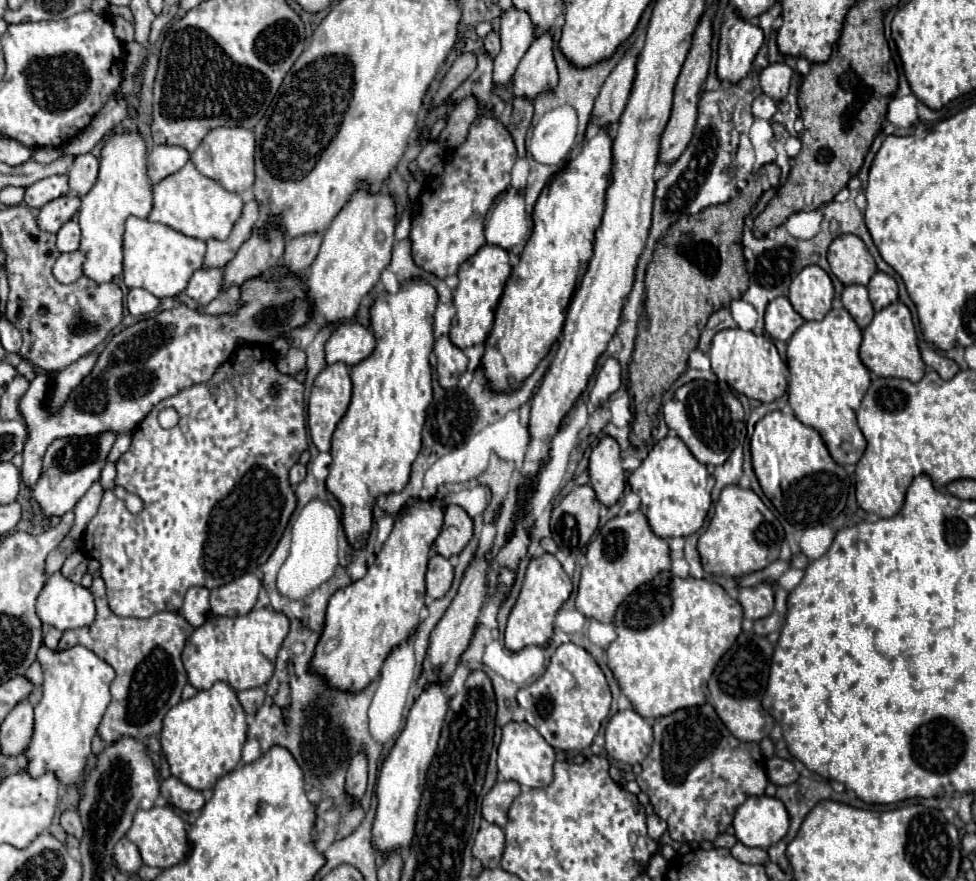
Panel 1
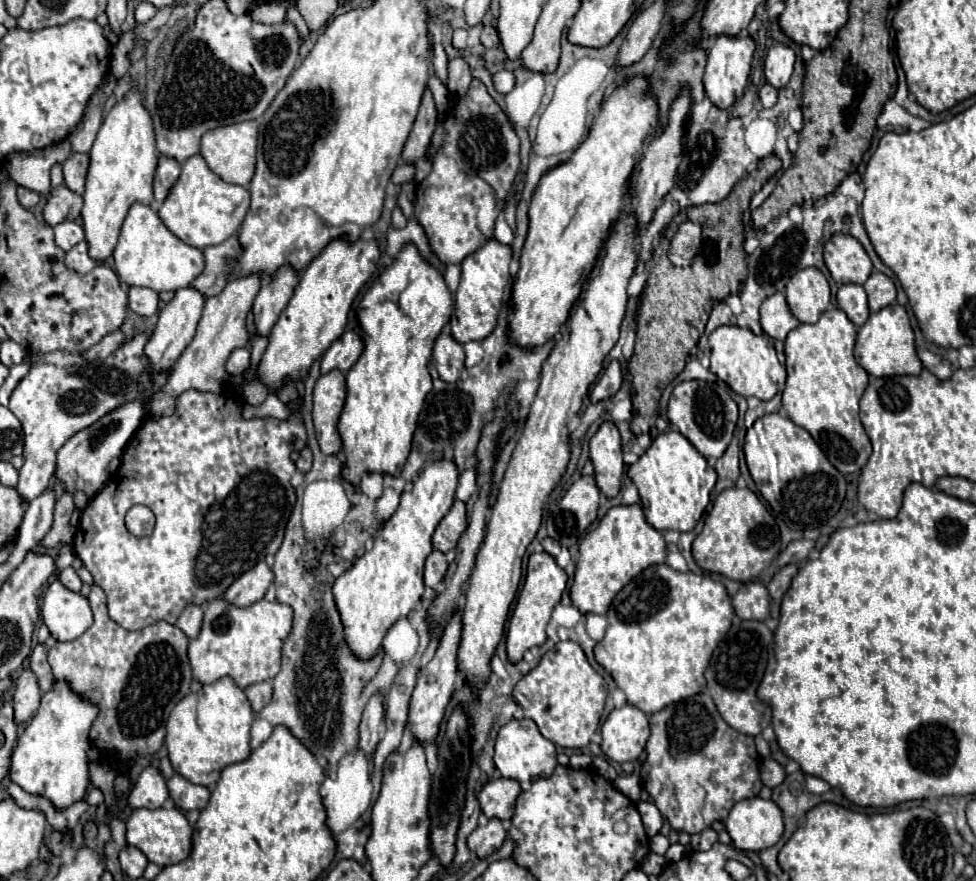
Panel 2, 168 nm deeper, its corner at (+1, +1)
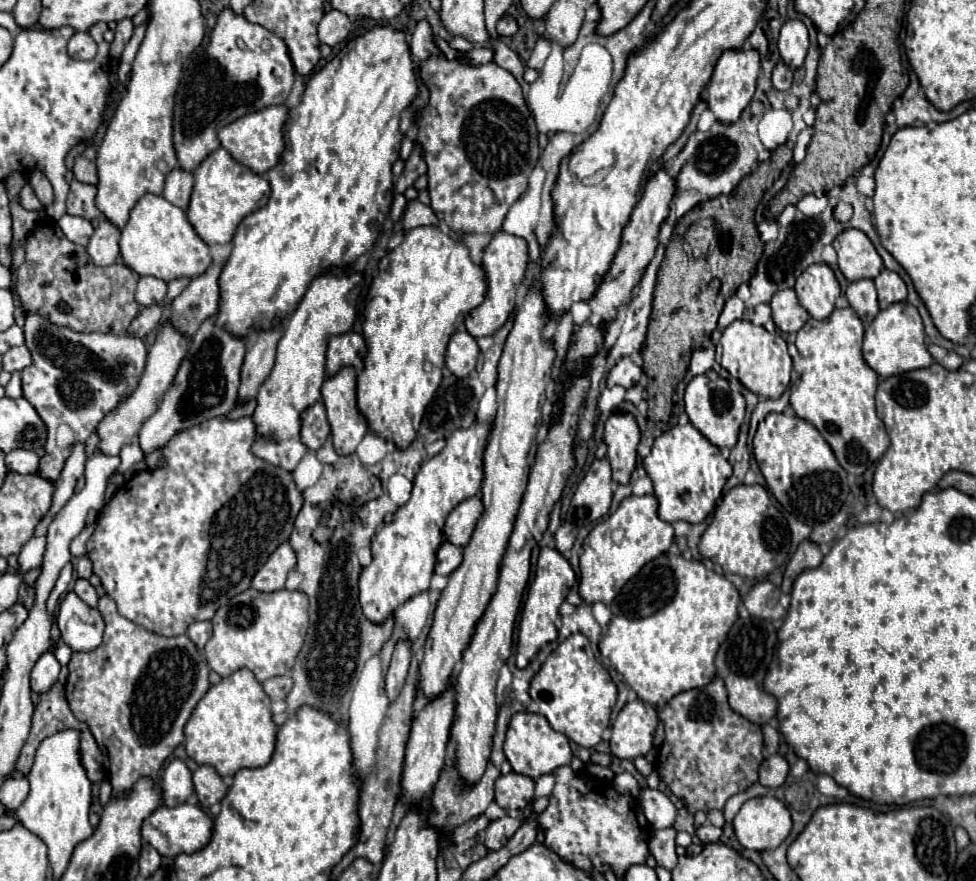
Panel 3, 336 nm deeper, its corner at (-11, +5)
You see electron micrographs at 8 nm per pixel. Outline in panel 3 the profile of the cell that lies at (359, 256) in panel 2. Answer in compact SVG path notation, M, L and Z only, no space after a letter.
M329 271L321 277L317 277L311 287L307 289L307 293L303 295L301 303L297 305L295 313L287 319L283 335L277 343L277 357L275 357L275 367L271 371L271 375L265 379L265 383L259 387L257 393L257 407L251 415L253 423L255 423L255 441L253 441L253 455L261 457L263 461L281 467L285 471L295 471L297 463L303 459L303 455L307 453L307 445L303 445L301 441L301 413L315 405L321 399L321 385L325 381L325 353L327 353L327 339L339 333L347 333L355 321L355 299L361 293L363 287L363 275L355 273L355 271Z

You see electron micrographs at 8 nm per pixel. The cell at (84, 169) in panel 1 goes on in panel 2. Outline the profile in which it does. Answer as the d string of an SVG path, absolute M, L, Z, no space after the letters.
M73 153L63 163L65 183L67 183L67 187L71 191L83 195L83 191L85 191L85 179L87 179L87 169L89 169L89 155L87 153Z

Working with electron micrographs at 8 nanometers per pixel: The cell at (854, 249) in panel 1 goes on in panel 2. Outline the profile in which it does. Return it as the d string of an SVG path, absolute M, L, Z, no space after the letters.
M835 233L825 243L825 265L839 285L865 283L873 269L863 245L847 233Z

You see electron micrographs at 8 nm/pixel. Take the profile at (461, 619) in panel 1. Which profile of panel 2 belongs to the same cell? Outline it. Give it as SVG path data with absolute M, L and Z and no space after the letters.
M461 609L455 611L449 619L449 623L443 629L443 635L439 639L439 647L435 651L435 657L427 663L427 667L422 669L417 677L417 685L411 697L411 705L409 705L409 725L413 731L415 739L421 739L423 743L427 743L429 739L433 739L439 731L439 723L445 715L447 703L451 699L451 693L455 689L457 683L457 649L461 643Z

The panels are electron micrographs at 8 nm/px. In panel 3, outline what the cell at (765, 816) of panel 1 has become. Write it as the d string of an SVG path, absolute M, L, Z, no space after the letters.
M773 795L755 797L743 803L733 819L737 841L745 849L769 851L779 847L791 831L791 815L785 803Z

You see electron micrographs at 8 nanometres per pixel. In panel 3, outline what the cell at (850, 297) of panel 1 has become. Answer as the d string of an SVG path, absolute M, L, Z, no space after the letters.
M861 279L861 281L849 283L845 295L849 299L849 305L855 309L855 313L863 321L863 325L869 325L875 319L875 315L879 313L877 291L875 291L871 279Z

